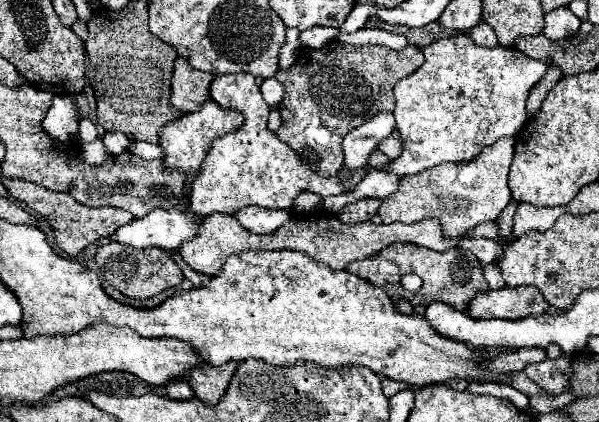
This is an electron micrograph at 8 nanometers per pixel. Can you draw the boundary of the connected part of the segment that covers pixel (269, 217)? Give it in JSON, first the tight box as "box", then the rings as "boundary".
{"box":[235,206,291,234],"boundary":[[[247,206],[241,212],[235,212],[235,218],[241,222],[243,228],[255,234],[269,234],[275,232],[281,224],[291,220],[289,210],[263,210],[257,206]]]}

